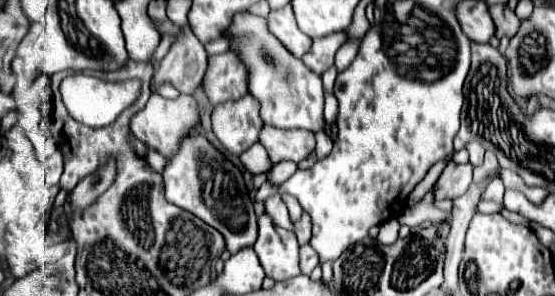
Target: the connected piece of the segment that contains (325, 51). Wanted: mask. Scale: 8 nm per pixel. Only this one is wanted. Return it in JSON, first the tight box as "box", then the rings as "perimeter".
{"box":[302,32,346,74],"perimeter":[[[342,32],[324,36],[324,38],[316,38],[310,52],[306,52],[302,56],[302,62],[316,74],[326,72],[332,64],[334,64],[334,54],[340,48],[340,44],[346,42],[346,36]]]}

